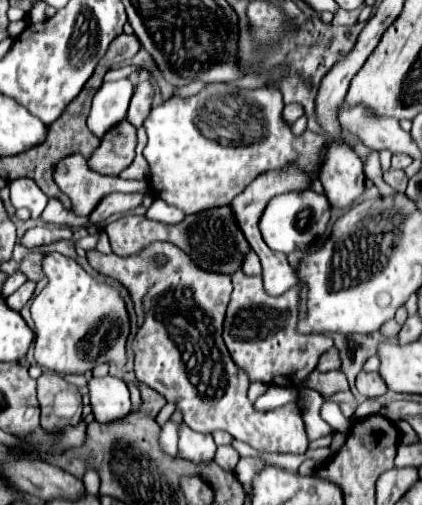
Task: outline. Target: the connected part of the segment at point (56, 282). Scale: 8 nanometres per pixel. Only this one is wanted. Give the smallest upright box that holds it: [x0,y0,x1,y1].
[31,252,129,374]

